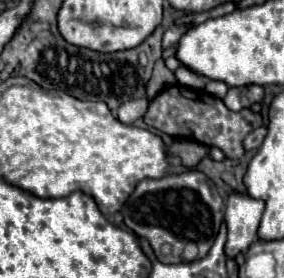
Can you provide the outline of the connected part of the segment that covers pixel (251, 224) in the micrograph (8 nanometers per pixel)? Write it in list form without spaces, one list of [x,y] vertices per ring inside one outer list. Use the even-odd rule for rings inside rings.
[[[239,192],[227,194],[227,212],[225,212],[225,222],[229,230],[225,244],[227,256],[237,256],[239,252],[245,252],[249,244],[257,238],[263,210],[265,210],[263,200],[253,200],[249,194]]]

